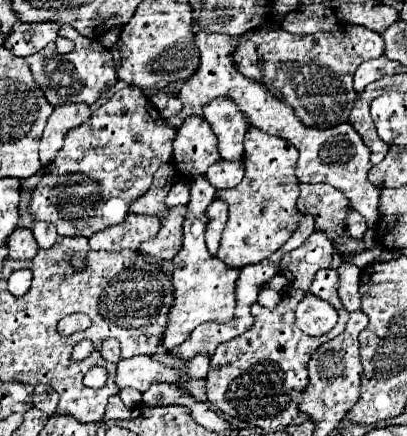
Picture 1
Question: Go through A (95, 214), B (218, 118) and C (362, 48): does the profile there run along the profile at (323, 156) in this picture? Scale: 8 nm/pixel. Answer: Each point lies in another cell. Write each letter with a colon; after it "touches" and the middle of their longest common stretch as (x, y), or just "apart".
A: touches (168, 125)
B: touches (234, 101)
C: touches (275, 95)

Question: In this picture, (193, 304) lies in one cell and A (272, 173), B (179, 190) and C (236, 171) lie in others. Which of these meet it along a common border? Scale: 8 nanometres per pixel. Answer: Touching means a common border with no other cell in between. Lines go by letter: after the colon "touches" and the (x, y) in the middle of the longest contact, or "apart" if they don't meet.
A: touches (225, 263)
B: touches (189, 192)
C: touches (210, 182)

